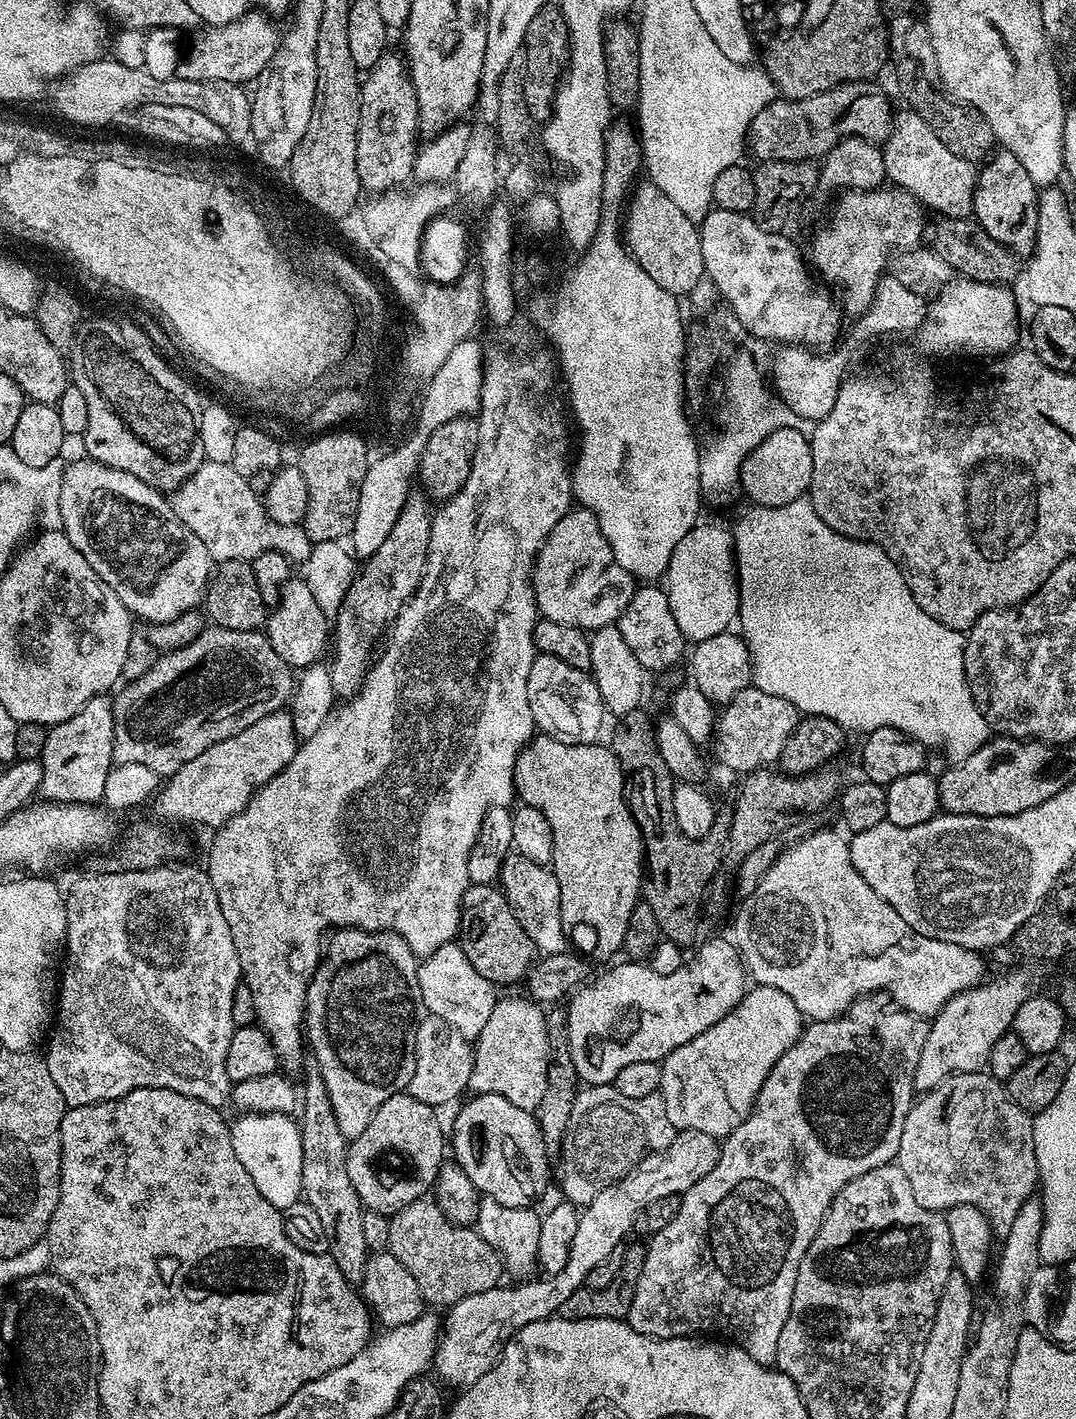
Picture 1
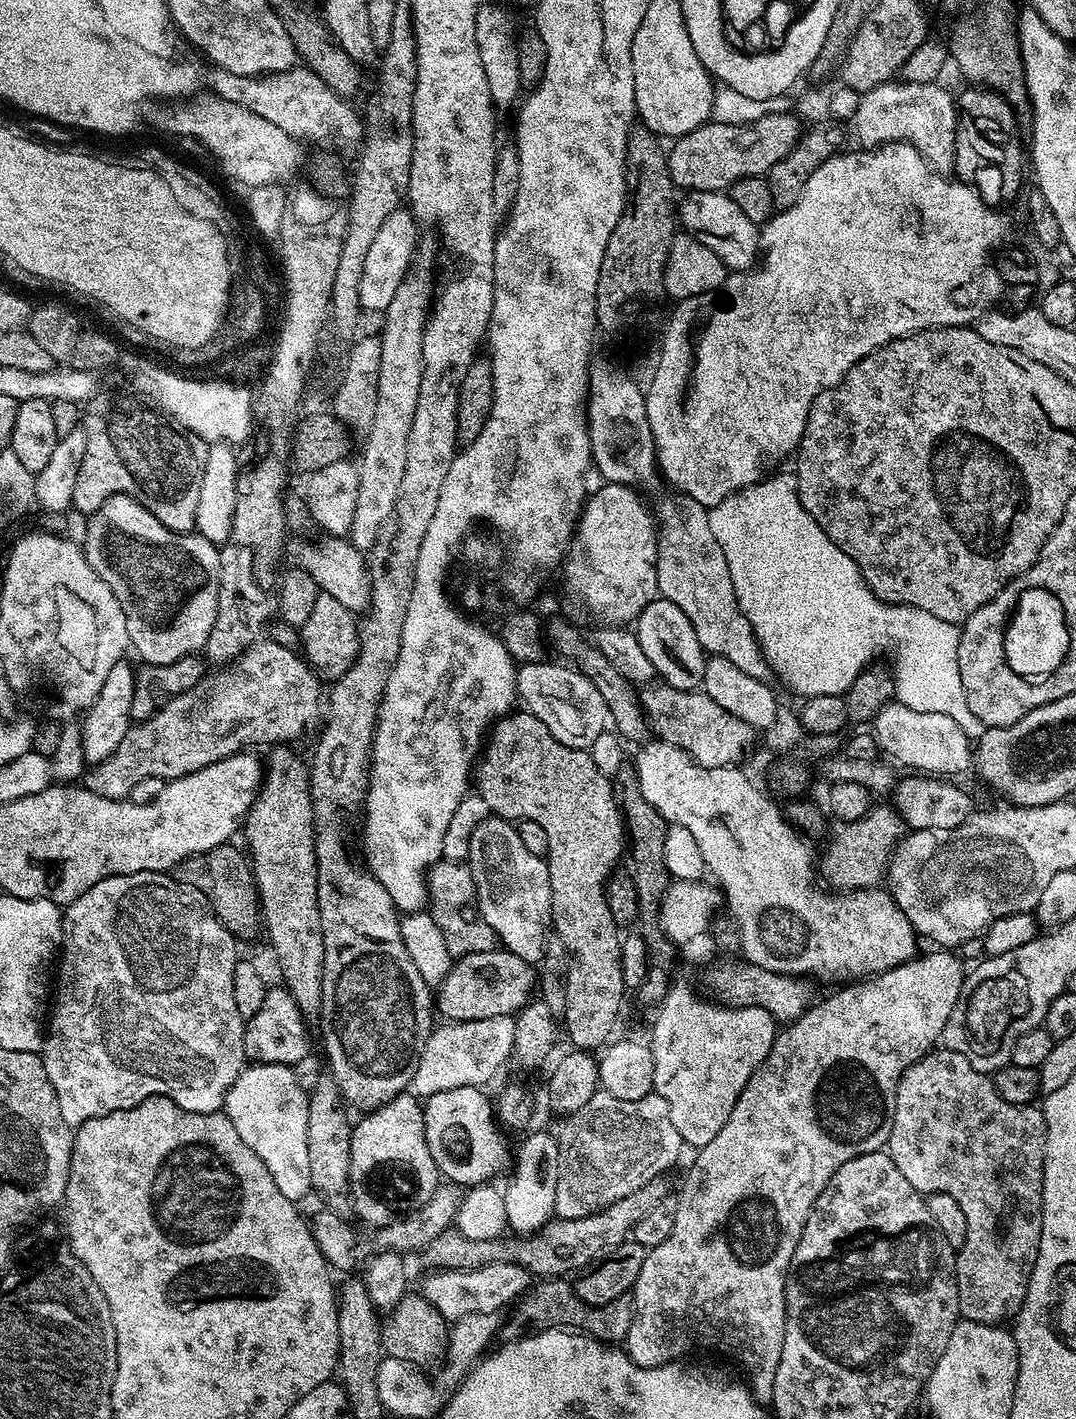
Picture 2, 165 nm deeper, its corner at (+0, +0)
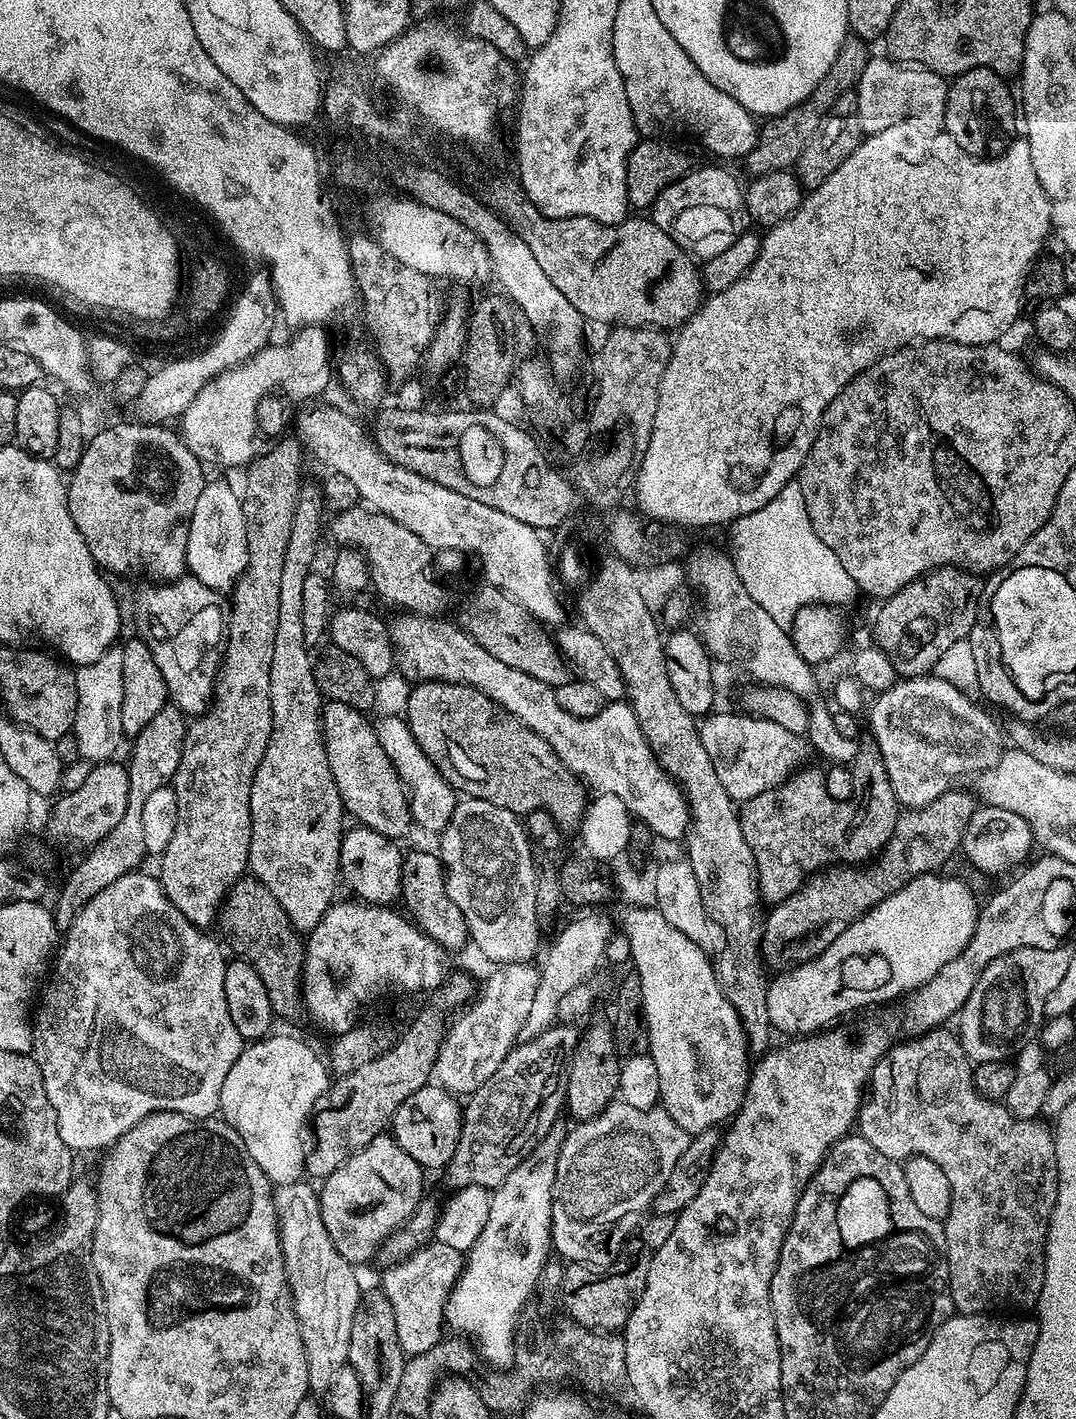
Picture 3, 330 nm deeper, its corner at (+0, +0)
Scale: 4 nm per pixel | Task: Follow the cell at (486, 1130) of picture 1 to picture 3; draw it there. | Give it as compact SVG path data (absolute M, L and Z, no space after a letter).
M429 1082L422 1085L398 1110L393 1114L390 1121L390 1134L418 1162L421 1168L431 1170L438 1168L444 1170L451 1162L451 1156L454 1154L456 1142L460 1134L462 1104L453 1093L446 1088L441 1088L435 1082Z

